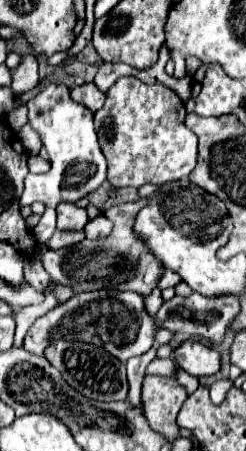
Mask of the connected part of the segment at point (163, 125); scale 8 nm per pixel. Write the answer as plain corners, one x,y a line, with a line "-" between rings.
120,77
108,91
106,103
94,113
94,127
98,133
100,149
108,161
108,181
112,187
140,187
144,183
168,183
184,179
192,173
196,165
198,143
196,135
184,125
184,103
180,97
164,85
146,85
136,77

